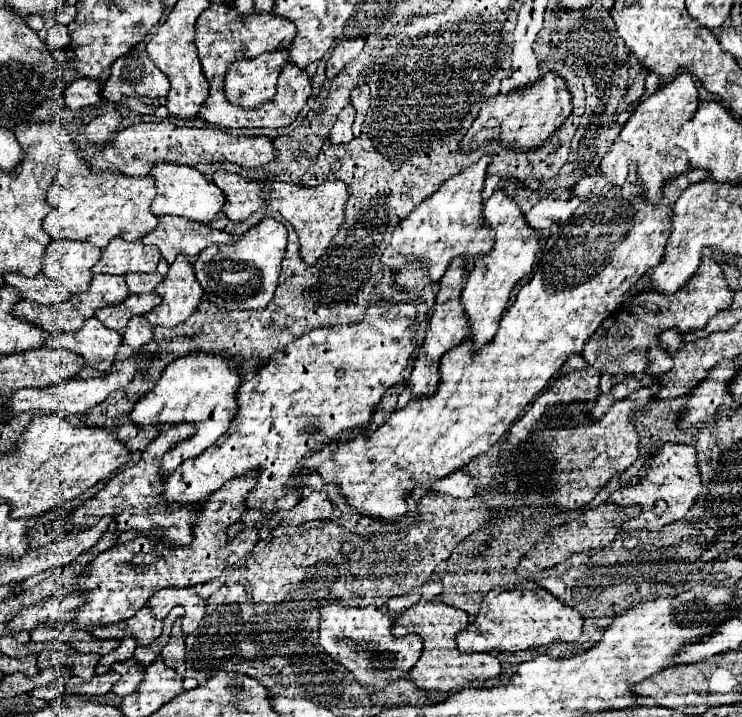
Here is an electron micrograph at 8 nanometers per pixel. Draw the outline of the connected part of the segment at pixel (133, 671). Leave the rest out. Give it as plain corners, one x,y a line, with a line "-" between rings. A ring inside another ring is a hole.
135,658
117,662
113,664
112,669
119,673
120,679
113,685
111,692
121,698
134,692
143,679
143,671

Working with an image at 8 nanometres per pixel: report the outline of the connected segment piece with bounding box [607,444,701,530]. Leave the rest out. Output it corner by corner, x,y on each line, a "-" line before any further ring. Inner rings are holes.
661,444
659,452
651,458
651,470
641,478
641,482
619,488
615,494
607,498
607,502
619,504
619,506
639,504
643,508
643,514
637,518
637,528
661,530
661,526
683,518
689,512
689,508
695,504
695,498
699,496
699,492
701,492
701,476
697,470
695,450
691,446
681,446
681,444
-
657,500
663,500
667,504
663,514
653,512
653,506

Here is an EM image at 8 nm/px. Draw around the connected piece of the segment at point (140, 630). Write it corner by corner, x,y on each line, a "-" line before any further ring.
145,606
141,608
133,618
117,622
117,624
99,624
93,626
91,632
95,638
125,638
125,636
135,636
139,646
147,646
155,642
161,636
163,622
153,616
153,612

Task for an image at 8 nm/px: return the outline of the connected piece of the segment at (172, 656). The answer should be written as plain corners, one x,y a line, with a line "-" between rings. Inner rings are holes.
178,618
173,626
167,646
161,650
161,658
165,660
165,664
169,668
175,668
185,660
185,636
183,636
181,624
182,620

